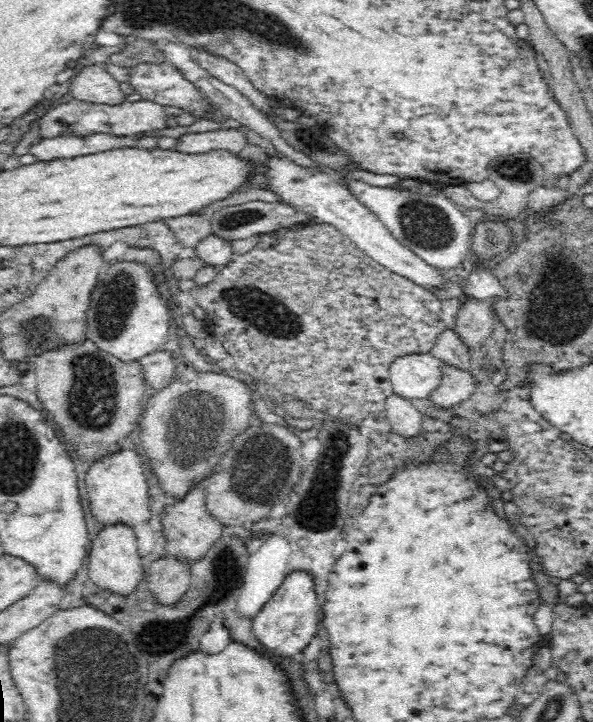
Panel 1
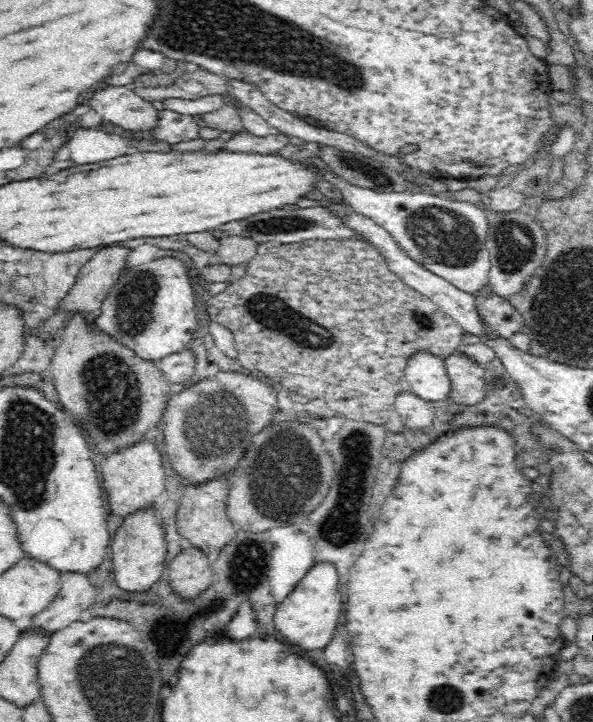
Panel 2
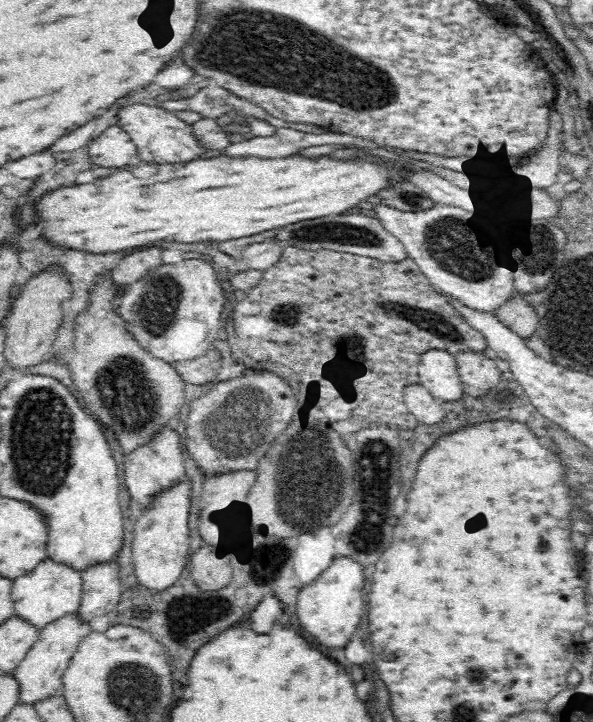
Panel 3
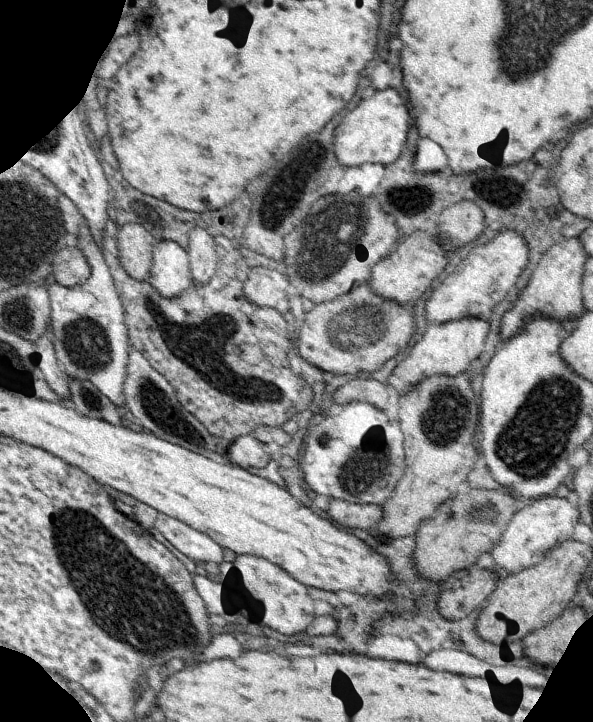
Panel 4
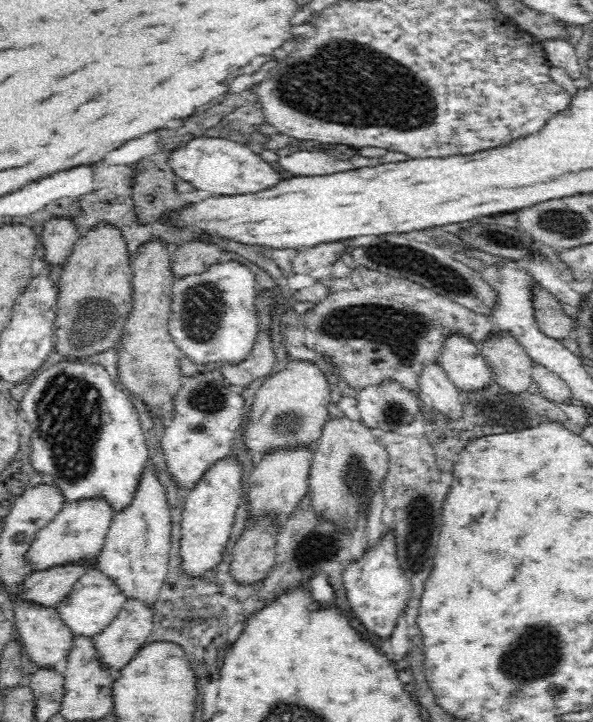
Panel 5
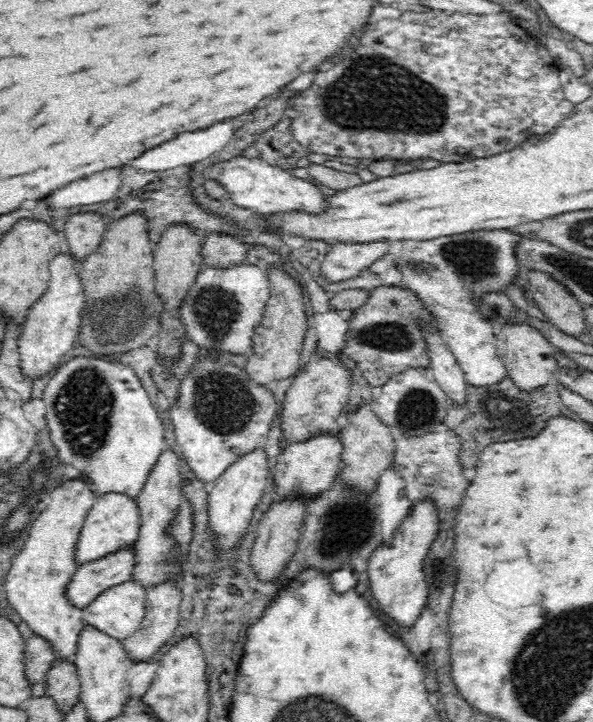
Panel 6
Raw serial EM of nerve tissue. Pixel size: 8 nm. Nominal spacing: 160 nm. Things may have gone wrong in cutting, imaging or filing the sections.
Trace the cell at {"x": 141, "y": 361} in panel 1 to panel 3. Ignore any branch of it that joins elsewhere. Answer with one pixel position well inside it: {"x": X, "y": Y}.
{"x": 205, "y": 369}

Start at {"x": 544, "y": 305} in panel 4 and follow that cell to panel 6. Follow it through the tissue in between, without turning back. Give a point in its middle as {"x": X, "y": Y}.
{"x": 155, "y": 552}

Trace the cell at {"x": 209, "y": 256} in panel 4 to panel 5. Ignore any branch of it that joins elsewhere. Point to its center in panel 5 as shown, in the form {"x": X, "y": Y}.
{"x": 437, "y": 390}

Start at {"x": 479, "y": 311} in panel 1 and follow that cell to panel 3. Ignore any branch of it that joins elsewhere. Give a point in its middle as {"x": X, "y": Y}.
{"x": 517, "y": 315}

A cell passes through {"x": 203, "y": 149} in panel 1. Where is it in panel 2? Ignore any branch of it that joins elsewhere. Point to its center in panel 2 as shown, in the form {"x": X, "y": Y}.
{"x": 250, "y": 143}

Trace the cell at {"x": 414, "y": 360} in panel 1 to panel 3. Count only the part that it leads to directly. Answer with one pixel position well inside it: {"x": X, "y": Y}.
{"x": 438, "y": 374}

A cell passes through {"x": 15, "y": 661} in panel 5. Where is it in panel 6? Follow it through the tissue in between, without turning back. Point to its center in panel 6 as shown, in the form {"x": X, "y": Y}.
{"x": 37, "y": 657}

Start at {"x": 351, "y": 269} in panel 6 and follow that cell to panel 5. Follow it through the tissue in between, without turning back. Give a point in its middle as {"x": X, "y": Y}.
{"x": 316, "y": 262}

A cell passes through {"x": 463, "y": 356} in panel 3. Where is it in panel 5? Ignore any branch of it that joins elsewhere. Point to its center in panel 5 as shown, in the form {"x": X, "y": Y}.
{"x": 512, "y": 369}

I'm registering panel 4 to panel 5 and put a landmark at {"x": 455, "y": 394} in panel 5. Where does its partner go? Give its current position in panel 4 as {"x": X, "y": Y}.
{"x": 180, "y": 248}

